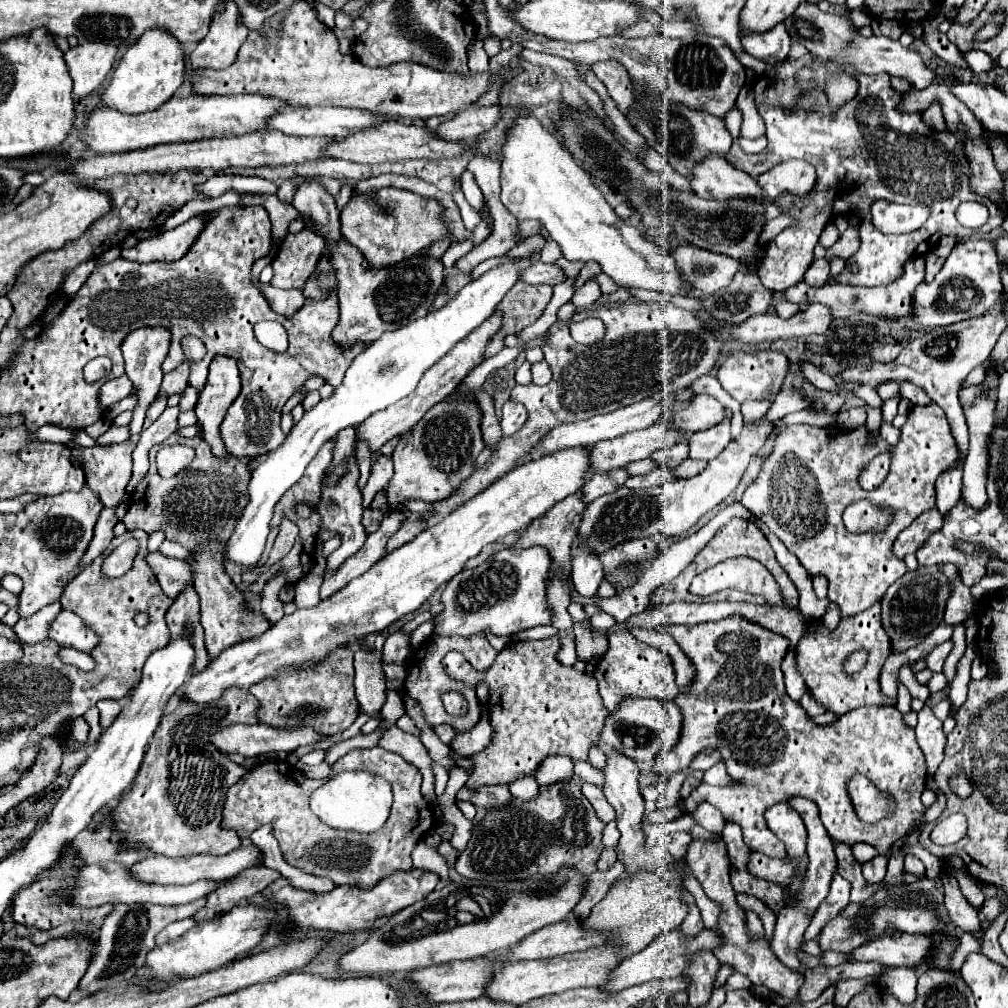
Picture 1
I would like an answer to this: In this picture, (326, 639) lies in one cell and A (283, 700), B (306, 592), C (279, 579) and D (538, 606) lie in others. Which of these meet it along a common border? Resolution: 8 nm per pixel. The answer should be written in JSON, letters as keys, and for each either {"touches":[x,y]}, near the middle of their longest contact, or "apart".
{"A":{"touches":[298,667]},"B":{"touches":[310,606]},"C":{"touches":[277,621]},"D":{"touches":[451,577]}}

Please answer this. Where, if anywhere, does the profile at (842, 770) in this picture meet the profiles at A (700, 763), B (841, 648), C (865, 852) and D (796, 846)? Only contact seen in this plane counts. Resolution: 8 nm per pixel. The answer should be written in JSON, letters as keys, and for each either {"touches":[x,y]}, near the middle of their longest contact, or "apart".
{"A":{"touches":[707,750]},"B":{"touches":[866,706]},"C":{"touches":[867,843]},"D":{"touches":[769,828]}}

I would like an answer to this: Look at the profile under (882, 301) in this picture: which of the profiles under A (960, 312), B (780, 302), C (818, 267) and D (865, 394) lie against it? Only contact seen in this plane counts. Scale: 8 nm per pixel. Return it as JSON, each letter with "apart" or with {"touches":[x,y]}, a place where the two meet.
{"A":{"touches":[913,298]},"B":{"touches":[787,300]},"C":{"touches":[814,287]},"D":"apart"}

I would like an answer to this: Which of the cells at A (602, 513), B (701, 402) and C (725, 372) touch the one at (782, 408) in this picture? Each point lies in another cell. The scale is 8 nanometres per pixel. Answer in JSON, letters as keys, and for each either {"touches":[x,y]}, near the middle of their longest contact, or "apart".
{"A":{"touches":[765,413]},"B":"apart","C":{"touches":[781,390]}}

